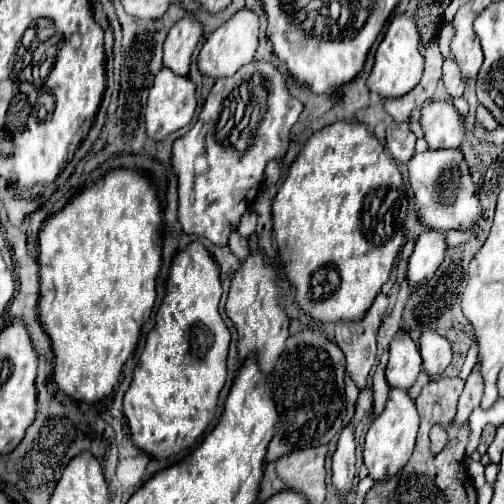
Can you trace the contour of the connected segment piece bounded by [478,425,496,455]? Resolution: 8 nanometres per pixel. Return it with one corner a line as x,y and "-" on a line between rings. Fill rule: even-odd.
486,425
486,427
484,427
484,431
482,431
482,437
480,437
480,445
478,445
478,451
480,451
482,455
486,453
488,445
492,443
492,439
494,439
494,433
496,433
496,427
494,427
494,425

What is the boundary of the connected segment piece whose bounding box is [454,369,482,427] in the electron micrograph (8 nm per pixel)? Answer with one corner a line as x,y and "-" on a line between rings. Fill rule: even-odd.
472,369
470,377
466,381
466,387
460,395
460,401
458,401
458,411
454,415
454,425
458,425
458,427
466,425
472,409
480,405
480,399
482,399
482,377
478,377
478,369

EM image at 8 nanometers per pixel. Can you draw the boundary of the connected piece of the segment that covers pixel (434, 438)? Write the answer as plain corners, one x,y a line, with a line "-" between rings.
434,425
430,431
430,453
438,455
446,445
448,445
448,433
444,431
442,425

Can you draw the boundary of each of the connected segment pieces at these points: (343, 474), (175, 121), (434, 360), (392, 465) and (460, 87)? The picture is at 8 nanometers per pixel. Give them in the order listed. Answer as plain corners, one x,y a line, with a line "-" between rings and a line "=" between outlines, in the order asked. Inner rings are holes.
350,421
340,437
338,437
338,447
332,455
332,471
334,471
334,485
338,489
338,495
340,499
344,499
348,495
348,491
352,491
356,485
358,485
358,479
356,479
356,467
354,467
354,451
356,451
356,429
354,429
354,423
=
162,67
154,77
154,85
150,89
148,105
146,105
146,113
144,113
148,137
154,141
162,141
170,133
186,127
194,117
194,109
196,109
196,87
194,87
194,83
188,77
178,77
176,73
170,73
170,69
=
424,331
418,341
418,347
420,347
424,371
432,377
440,375
452,361
450,343
444,337
440,337
436,331
=
390,389
384,413
370,425
366,433
364,465
368,469
368,477
372,477
374,481
386,481
394,477
398,471
402,471
412,455
416,433
418,433
418,411
414,401
408,397
406,391
=
452,59
444,61
442,81
444,81
444,87
446,87
446,91
448,91
450,97
460,97
462,91
464,91
464,87
466,87
466,81
462,81
462,73
460,73
456,61
452,61

